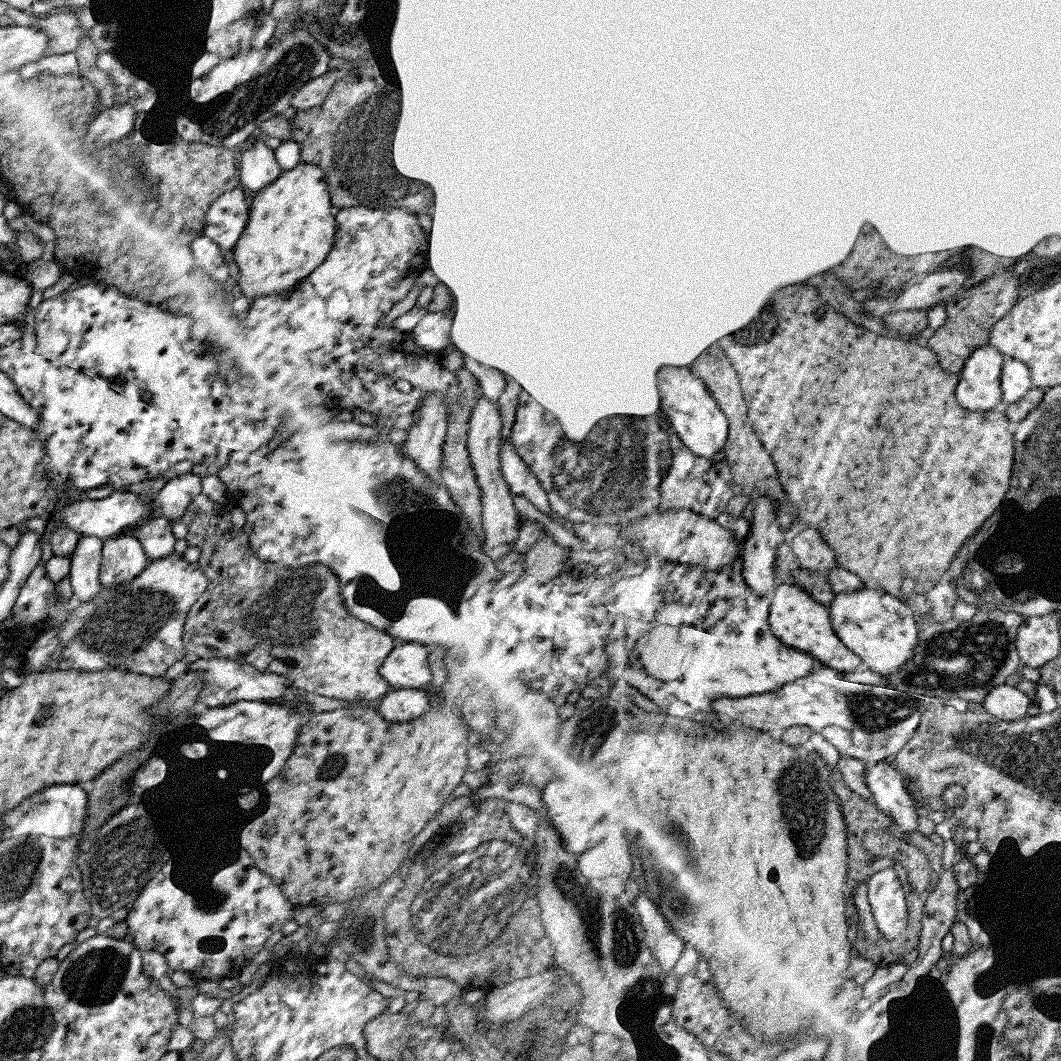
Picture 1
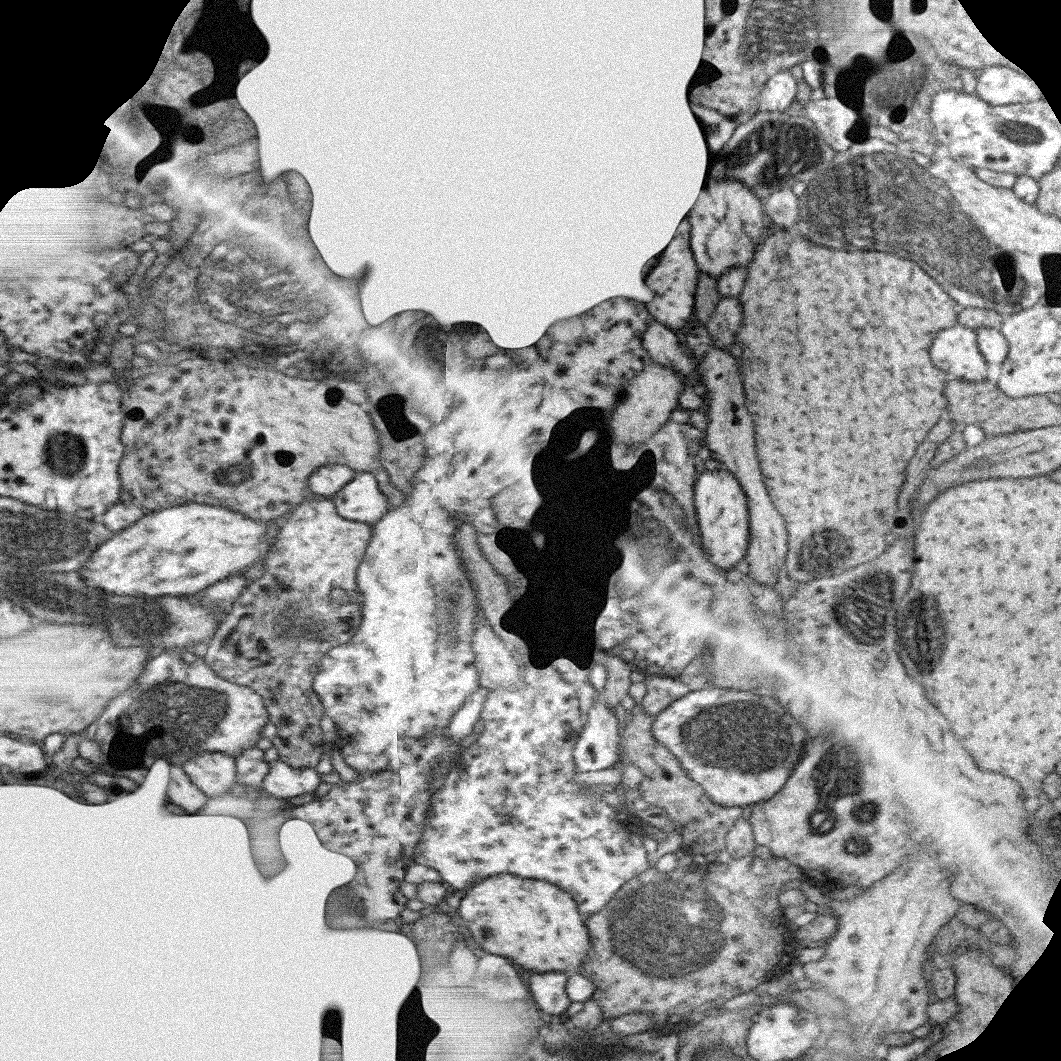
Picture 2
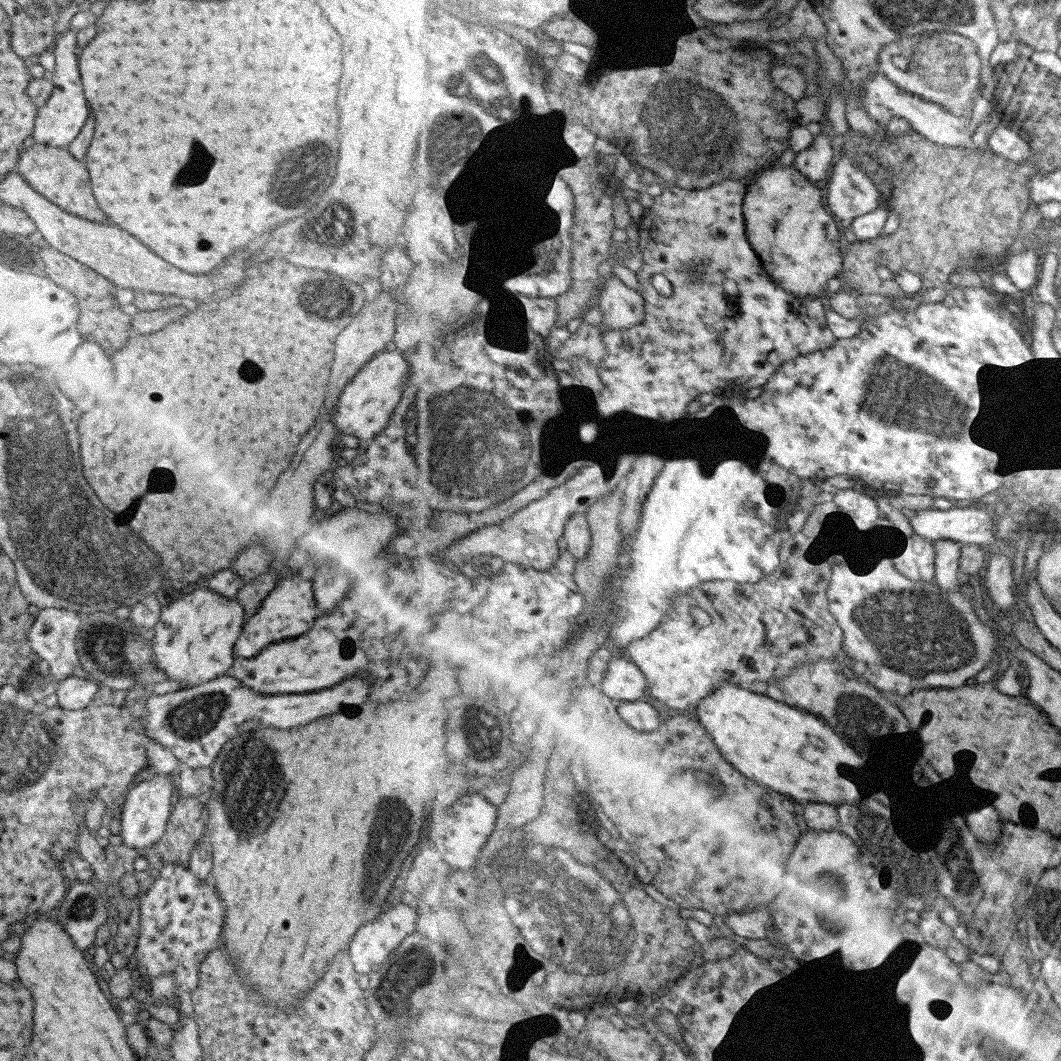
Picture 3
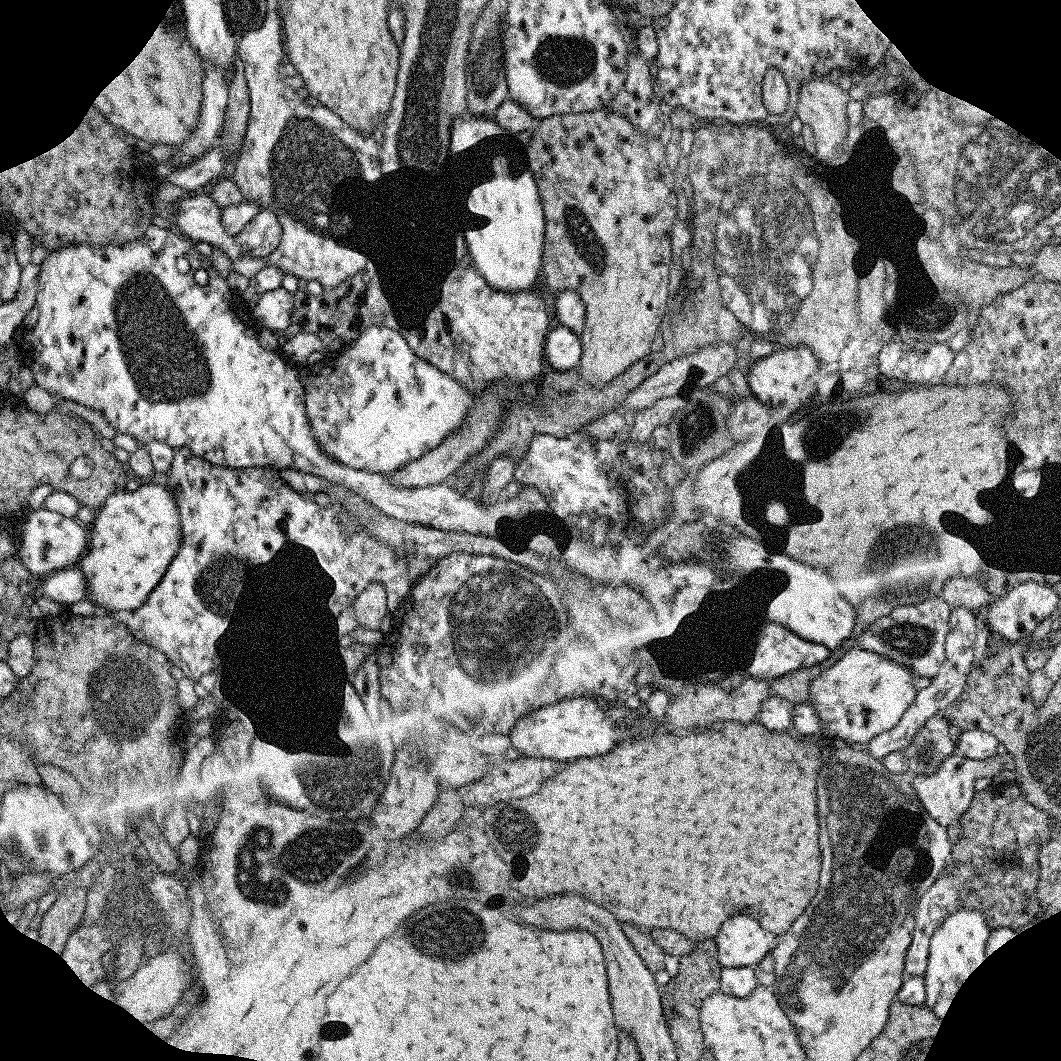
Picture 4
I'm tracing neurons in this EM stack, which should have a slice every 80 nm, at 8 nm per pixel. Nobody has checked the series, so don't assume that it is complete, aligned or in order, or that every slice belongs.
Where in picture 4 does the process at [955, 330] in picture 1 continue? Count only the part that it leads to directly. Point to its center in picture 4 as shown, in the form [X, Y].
[699, 977]

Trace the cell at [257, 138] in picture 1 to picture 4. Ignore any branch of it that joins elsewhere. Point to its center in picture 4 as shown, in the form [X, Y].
[66, 585]

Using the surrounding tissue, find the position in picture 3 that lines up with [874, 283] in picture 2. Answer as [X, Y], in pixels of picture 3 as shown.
[127, 486]

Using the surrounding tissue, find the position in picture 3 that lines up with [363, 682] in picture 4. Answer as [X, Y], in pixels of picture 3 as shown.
[533, 307]

